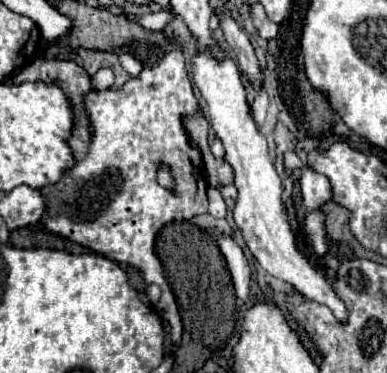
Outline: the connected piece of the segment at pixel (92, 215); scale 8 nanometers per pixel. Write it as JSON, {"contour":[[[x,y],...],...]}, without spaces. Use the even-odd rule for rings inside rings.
{"contour":[[[174,47],[170,53],[154,69],[144,69],[138,77],[130,79],[120,91],[90,91],[84,95],[84,107],[90,121],[90,145],[88,155],[74,163],[70,169],[64,171],[64,177],[40,189],[46,201],[46,209],[42,215],[42,225],[62,235],[82,247],[92,249],[116,263],[128,263],[140,269],[146,283],[156,283],[162,287],[162,297],[156,305],[156,311],[162,319],[166,319],[172,327],[170,339],[172,343],[180,343],[182,337],[182,323],[178,317],[178,307],[174,295],[164,279],[162,265],[154,255],[154,239],[156,233],[170,221],[189,220],[196,215],[208,213],[208,199],[206,199],[206,177],[202,169],[200,151],[190,145],[186,129],[182,125],[184,115],[194,115],[198,107],[198,97],[194,93],[192,81],[184,67],[184,55],[180,47]],[[158,169],[170,169],[174,177],[172,191],[158,185]]]}

